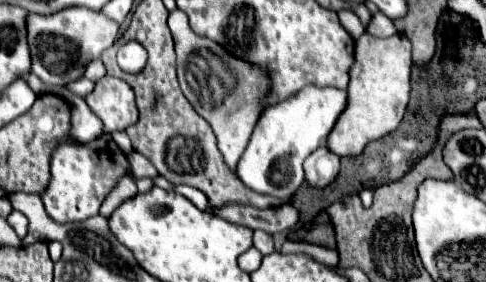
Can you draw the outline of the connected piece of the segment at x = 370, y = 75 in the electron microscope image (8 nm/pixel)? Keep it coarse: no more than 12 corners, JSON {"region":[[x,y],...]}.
{"region":[[355,40],[347,106],[325,146],[345,158],[393,132],[411,42]]}

